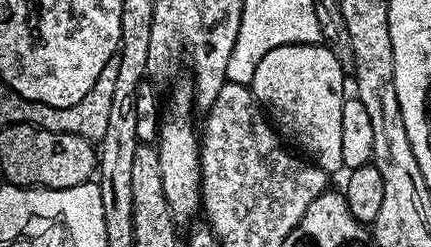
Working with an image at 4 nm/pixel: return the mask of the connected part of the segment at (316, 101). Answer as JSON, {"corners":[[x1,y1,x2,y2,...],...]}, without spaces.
{"corners":[[323,43,283,45,274,47,274,51,266,51,266,55,262,55,262,63,258,63,250,86,261,106,269,114,277,113,281,123,293,133,291,144,313,165,317,165,323,173,329,175,335,175,344,169,342,163,342,103,346,96,344,77,346,77,345,69,340,66,338,59,334,59,334,51,330,51,327,45]]}

